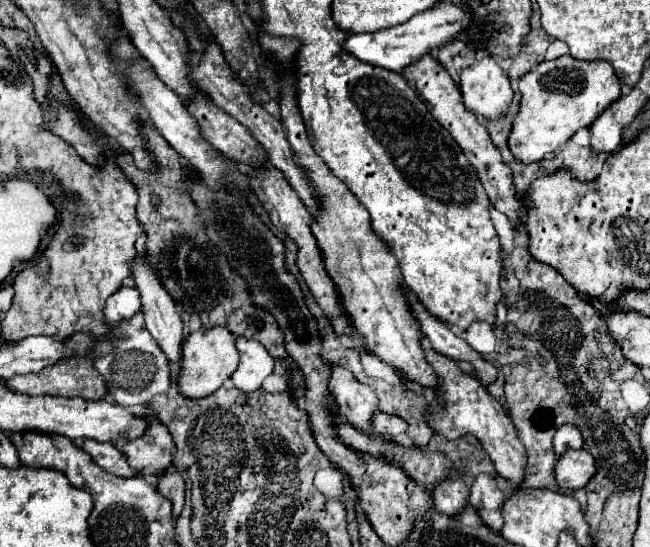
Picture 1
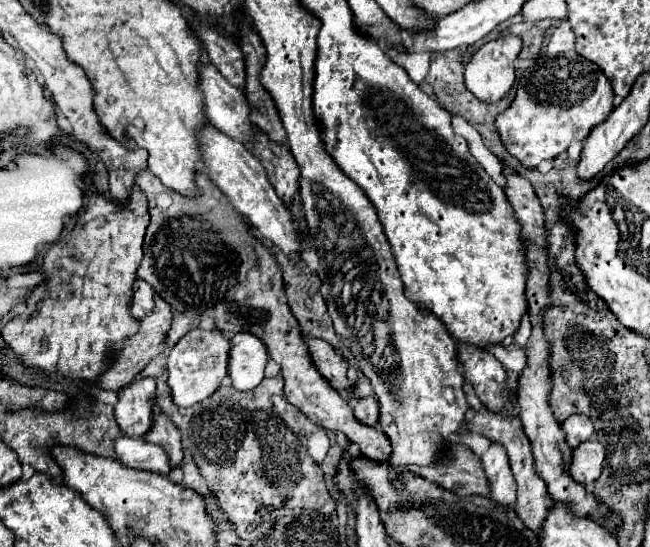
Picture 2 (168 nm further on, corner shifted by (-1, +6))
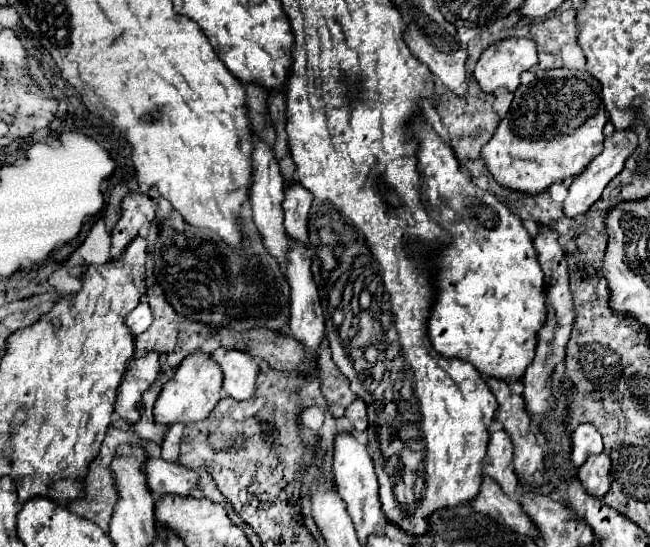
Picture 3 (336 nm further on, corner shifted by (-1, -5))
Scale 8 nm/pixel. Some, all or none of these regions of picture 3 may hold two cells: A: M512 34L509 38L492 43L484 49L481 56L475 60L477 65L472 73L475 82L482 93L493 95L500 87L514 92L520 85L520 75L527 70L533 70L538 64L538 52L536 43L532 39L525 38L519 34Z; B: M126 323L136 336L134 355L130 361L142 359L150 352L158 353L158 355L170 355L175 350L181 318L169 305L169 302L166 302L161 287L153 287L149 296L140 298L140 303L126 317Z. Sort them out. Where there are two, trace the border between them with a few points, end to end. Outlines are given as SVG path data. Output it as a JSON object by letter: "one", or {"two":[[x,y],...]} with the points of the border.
{"A":"one","B":{"two":[[145,297],[152,318],[148,328],[136,336]]}}

